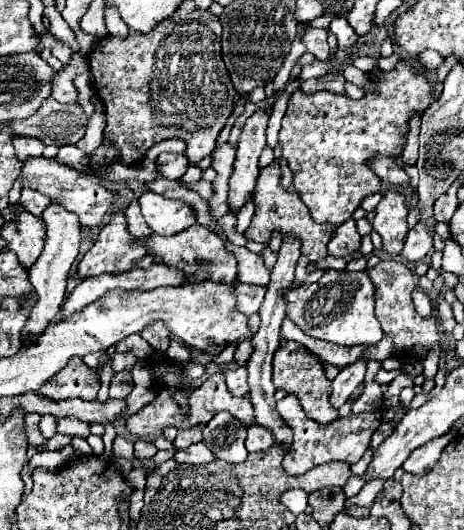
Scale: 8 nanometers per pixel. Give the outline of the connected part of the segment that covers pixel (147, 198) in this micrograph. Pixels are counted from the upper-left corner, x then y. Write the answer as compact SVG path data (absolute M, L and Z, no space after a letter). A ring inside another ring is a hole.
M145 191L139 197L141 215L157 235L175 235L197 223L195 211L185 201L165 199L157 193Z

